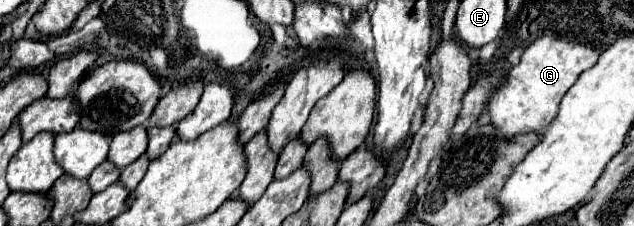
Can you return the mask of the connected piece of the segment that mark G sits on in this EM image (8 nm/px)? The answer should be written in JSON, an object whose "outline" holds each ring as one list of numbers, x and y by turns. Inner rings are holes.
{"outline":[[541,36,537,38,521,56,521,62,509,70,503,84,491,96,487,110,491,114,491,124,499,126,505,136,515,136,519,132,545,132,555,120,561,98,575,84,581,72,595,66,601,56,601,48,581,42,569,42,561,38]]}

